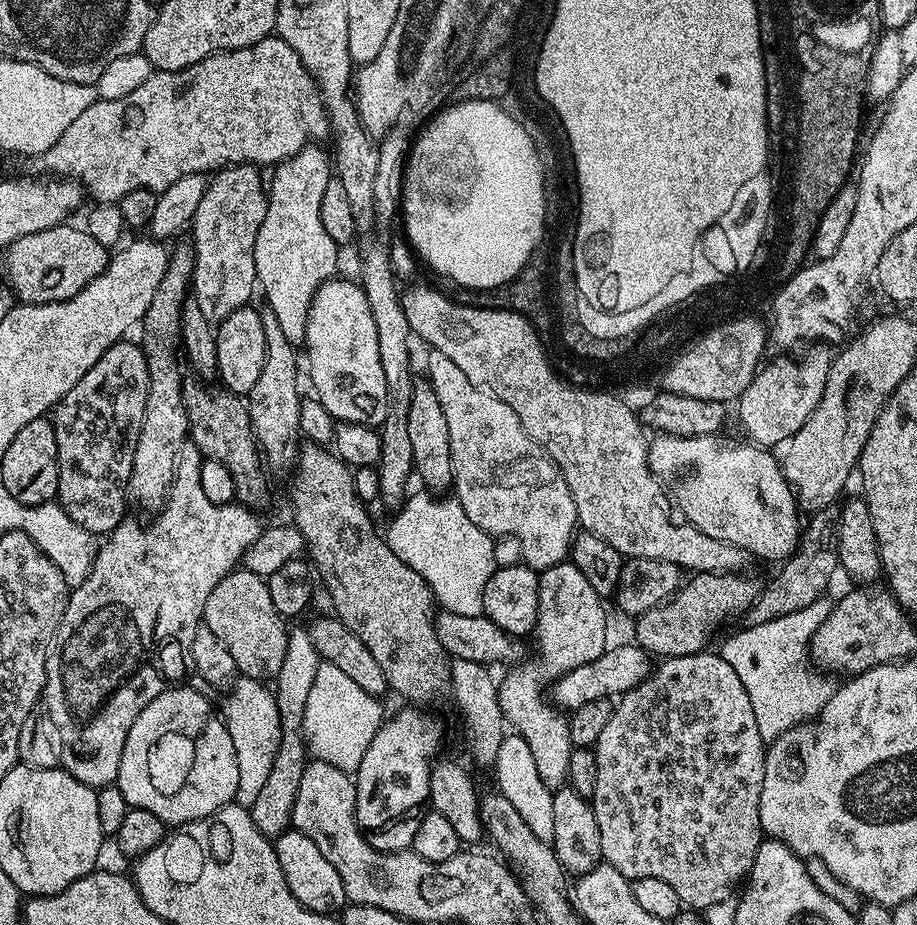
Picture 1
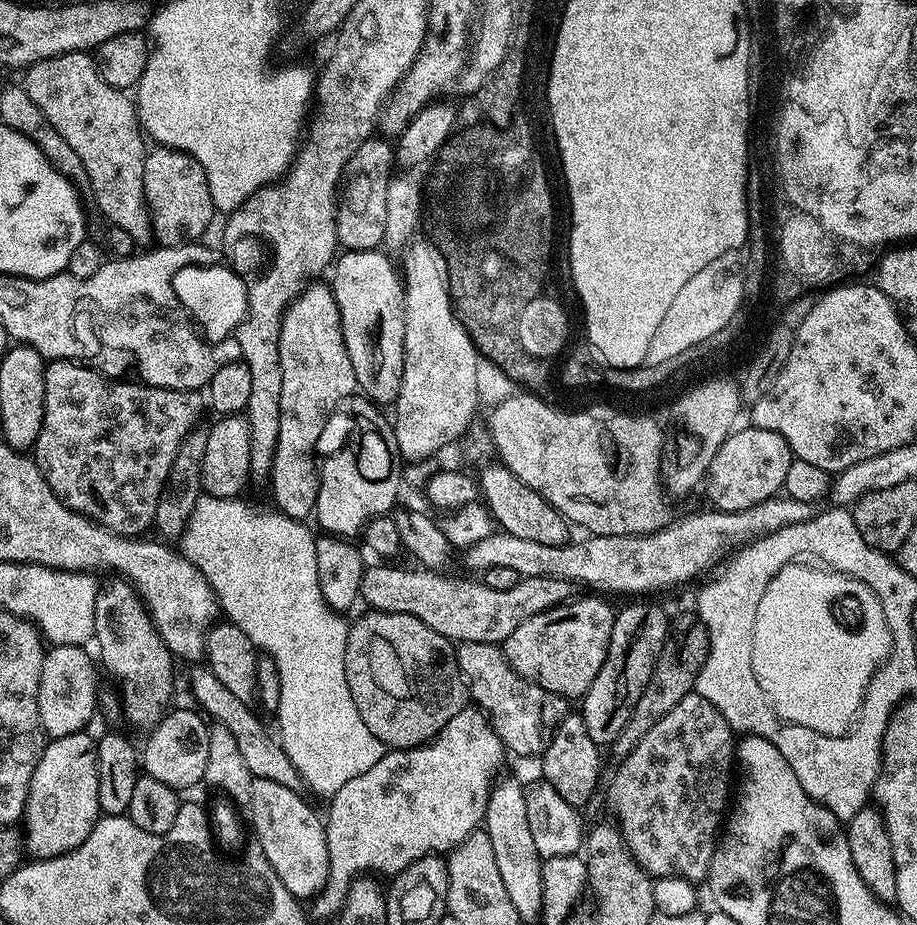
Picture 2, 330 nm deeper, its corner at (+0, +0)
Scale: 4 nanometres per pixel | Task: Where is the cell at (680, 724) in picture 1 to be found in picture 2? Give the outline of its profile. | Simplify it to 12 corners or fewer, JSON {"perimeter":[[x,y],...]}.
{"perimeter":[[693,690],[608,784],[649,877],[707,881],[738,740]]}

